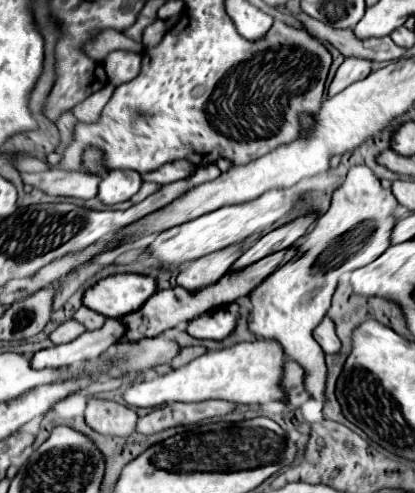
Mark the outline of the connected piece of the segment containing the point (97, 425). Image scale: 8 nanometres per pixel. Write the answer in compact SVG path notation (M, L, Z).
M89 400L85 410L85 422L97 434L103 436L129 436L135 432L137 424L135 410L109 402L109 400Z

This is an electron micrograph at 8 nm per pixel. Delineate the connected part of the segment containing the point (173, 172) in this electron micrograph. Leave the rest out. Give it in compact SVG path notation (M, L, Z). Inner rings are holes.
M171 162L167 166L161 166L159 170L155 172L147 172L143 174L141 178L145 182L155 182L159 186L165 186L165 184L171 184L171 182L177 182L177 180L183 180L187 178L195 168L191 166L191 162Z

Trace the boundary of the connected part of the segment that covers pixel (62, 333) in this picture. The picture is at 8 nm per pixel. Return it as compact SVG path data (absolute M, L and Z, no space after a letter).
M67 320L65 324L61 324L61 326L51 334L51 340L53 340L55 344L63 344L63 342L69 342L69 340L79 338L83 332L87 332L87 328L85 328L81 322Z

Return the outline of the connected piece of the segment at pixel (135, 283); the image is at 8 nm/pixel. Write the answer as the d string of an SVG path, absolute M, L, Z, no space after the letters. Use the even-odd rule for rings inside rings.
M115 274L99 280L83 296L83 304L107 318L137 312L157 292L157 280L143 274Z

